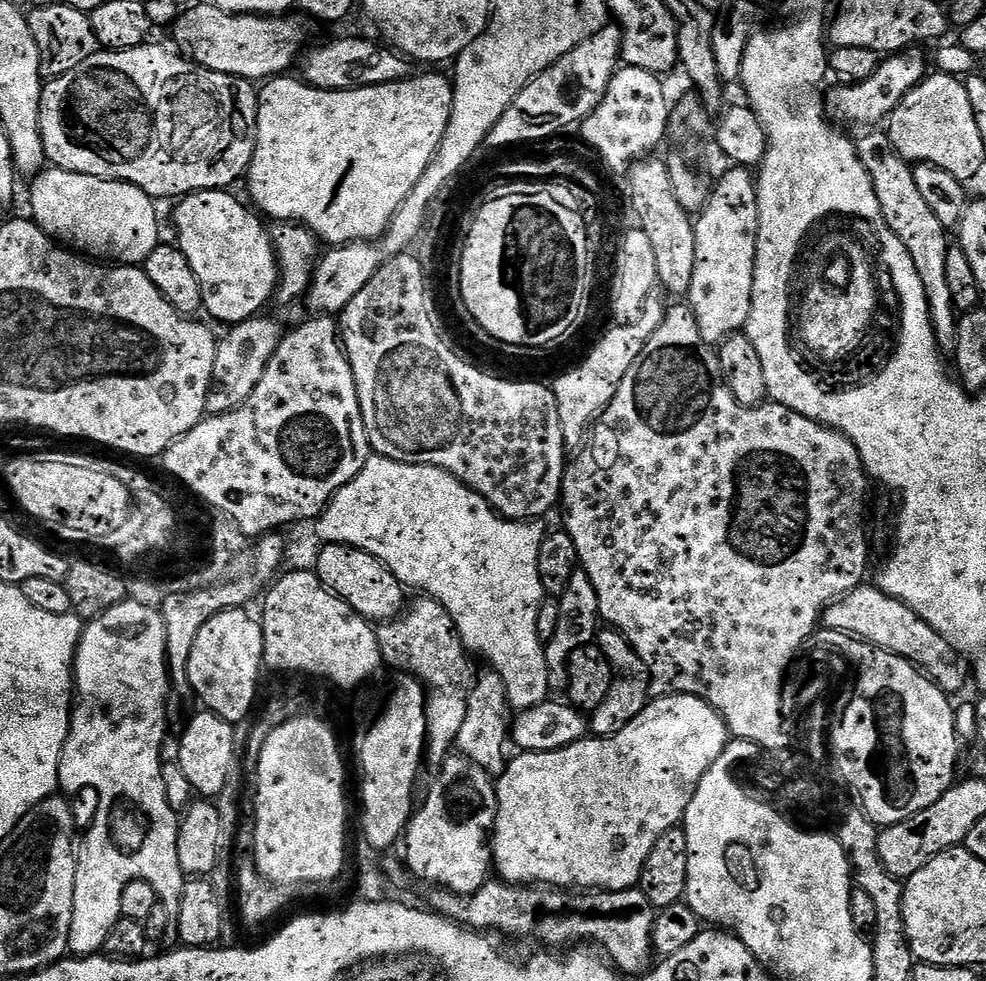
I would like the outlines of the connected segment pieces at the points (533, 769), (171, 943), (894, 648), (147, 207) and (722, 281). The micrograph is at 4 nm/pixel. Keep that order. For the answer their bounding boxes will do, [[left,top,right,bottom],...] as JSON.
[[492,694,730,892],[60,599,185,957],[822,586,970,693],[31,166,161,266],[686,166,758,346]]

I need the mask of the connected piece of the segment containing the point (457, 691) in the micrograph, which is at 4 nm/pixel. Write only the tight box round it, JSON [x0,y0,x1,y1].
[376,598,472,766]

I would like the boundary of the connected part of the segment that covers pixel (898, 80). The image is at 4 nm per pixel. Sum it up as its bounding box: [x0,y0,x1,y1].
[826,50,926,126]

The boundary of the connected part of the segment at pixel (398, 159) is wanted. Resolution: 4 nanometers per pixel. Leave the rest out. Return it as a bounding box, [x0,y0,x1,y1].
[246,70,452,246]

